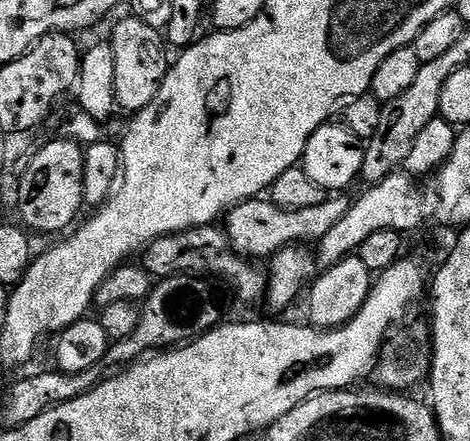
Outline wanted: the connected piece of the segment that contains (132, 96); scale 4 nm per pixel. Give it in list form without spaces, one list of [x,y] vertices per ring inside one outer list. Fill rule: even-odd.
[[[140,21],[121,23],[108,40],[115,53],[115,97],[120,110],[136,113],[151,105],[163,85],[171,66],[171,51],[158,28]]]

